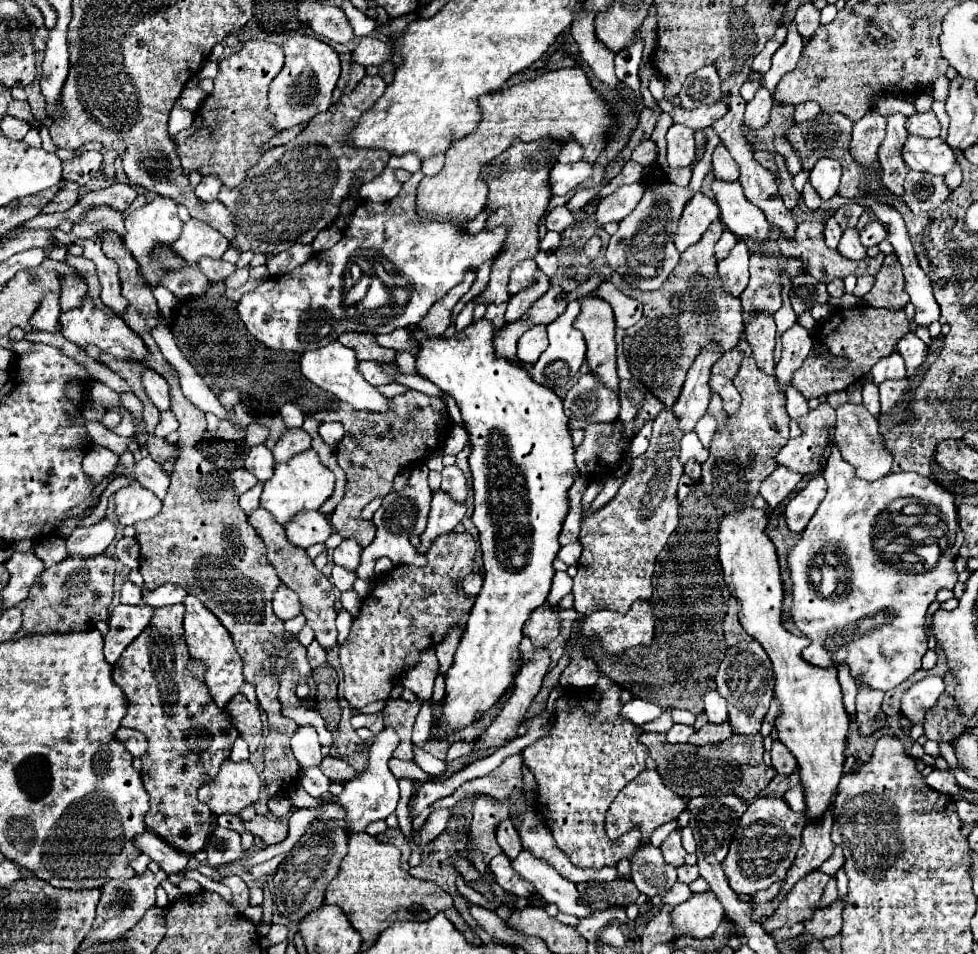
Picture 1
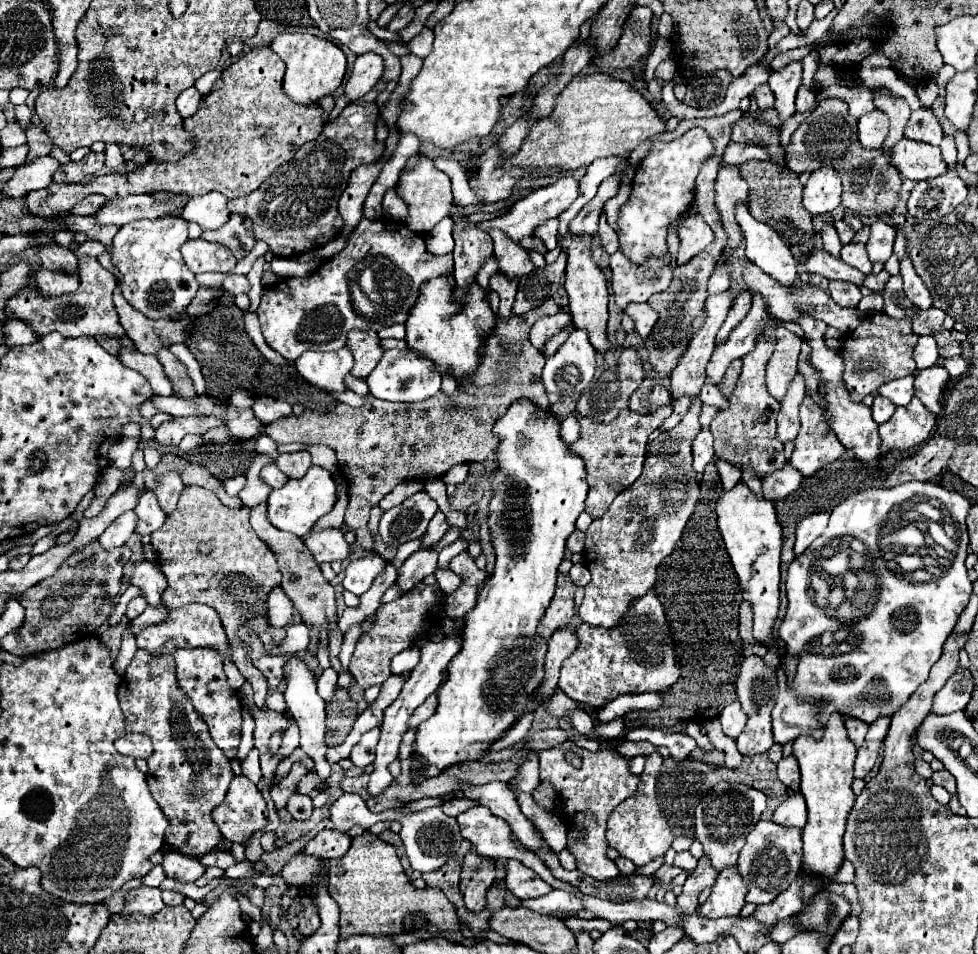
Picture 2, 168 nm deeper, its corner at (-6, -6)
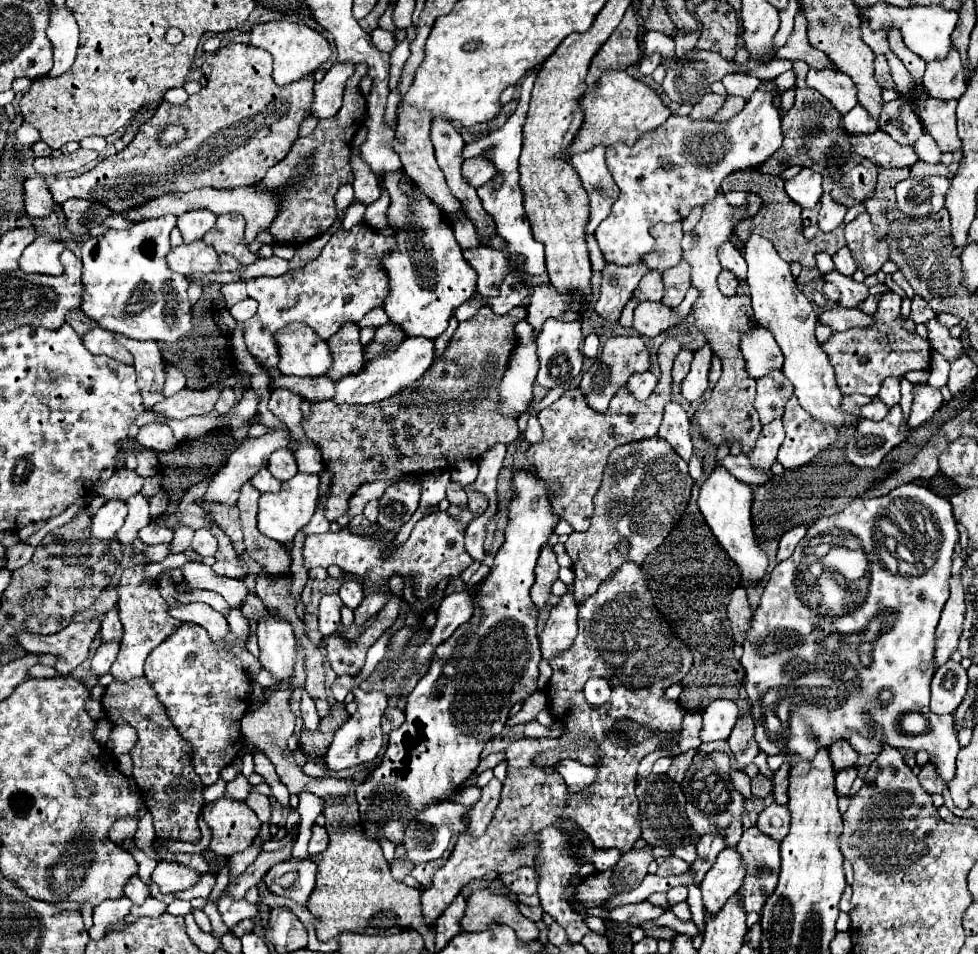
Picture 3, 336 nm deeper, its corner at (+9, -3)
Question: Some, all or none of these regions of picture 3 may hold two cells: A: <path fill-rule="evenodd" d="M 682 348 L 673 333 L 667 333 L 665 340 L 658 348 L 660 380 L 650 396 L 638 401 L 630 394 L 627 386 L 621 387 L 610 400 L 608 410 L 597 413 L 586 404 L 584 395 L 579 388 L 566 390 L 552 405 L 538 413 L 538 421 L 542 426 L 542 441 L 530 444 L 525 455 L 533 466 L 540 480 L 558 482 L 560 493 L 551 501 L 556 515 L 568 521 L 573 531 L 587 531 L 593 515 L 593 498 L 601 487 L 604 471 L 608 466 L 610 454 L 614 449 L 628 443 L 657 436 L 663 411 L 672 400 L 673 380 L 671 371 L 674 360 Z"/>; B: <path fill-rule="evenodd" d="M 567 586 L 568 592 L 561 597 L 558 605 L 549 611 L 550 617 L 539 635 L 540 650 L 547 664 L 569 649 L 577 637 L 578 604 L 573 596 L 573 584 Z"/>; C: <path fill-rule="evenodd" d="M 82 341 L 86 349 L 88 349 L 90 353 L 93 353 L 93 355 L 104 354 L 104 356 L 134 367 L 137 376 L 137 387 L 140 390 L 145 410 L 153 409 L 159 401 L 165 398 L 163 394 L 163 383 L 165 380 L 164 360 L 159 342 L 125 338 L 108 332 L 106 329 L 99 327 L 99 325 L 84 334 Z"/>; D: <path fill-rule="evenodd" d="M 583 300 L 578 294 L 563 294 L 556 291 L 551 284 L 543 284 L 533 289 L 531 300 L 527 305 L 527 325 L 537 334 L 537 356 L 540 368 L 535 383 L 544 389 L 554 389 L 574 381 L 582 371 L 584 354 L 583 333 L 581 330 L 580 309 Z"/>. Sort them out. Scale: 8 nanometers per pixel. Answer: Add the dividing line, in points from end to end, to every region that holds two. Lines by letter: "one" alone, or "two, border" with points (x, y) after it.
A: one
B: one
C: two, border (114, 334), (113, 338), (130, 353), (133, 365)
D: two, border (580, 320), (562, 321), (558, 318), (550, 317), (537, 334)

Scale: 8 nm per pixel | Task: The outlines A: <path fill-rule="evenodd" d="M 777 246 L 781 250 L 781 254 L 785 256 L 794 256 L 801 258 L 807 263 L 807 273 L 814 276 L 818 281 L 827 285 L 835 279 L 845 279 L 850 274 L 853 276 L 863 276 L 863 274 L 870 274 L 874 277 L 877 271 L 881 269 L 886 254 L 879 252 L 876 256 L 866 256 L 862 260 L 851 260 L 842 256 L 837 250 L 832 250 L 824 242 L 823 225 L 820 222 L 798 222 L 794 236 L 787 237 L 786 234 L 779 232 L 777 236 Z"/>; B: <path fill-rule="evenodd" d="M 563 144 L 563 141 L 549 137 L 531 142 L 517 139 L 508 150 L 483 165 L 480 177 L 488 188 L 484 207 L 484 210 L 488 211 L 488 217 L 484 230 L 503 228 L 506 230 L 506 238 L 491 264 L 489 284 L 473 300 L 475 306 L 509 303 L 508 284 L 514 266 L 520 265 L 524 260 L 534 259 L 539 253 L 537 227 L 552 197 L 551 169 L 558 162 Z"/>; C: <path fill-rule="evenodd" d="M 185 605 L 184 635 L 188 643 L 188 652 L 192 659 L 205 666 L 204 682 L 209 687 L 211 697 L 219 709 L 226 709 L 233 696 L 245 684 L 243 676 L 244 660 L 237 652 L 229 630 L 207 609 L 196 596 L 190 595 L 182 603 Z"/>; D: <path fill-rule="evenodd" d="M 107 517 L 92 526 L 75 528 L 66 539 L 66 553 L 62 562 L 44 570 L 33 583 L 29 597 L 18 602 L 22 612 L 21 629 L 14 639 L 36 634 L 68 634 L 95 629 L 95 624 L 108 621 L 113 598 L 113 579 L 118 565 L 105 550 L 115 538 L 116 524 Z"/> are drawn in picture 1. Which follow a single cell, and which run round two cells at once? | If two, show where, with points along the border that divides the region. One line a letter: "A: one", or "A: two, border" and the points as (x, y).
A: one
B: one
C: one
D: two, border (104, 553), (99, 553), (95, 556), (68, 557)

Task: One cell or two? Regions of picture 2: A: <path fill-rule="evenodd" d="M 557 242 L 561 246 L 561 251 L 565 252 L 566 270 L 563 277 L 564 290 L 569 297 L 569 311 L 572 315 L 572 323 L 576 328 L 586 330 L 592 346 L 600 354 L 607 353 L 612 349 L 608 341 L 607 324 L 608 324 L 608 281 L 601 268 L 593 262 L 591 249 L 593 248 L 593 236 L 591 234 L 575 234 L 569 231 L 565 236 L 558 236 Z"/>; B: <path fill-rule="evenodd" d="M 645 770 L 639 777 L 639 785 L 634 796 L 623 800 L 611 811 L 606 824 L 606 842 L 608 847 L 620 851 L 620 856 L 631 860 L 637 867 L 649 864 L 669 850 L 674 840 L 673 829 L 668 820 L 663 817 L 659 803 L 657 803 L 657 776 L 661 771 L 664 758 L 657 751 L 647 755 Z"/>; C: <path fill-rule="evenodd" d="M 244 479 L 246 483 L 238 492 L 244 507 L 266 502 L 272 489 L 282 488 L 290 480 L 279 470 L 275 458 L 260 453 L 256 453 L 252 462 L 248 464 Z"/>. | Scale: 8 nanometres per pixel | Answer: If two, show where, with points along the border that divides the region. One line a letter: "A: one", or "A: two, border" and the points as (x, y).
A: one
B: one
C: two, border (275, 463), (264, 466), (259, 472), (259, 477), (272, 488)

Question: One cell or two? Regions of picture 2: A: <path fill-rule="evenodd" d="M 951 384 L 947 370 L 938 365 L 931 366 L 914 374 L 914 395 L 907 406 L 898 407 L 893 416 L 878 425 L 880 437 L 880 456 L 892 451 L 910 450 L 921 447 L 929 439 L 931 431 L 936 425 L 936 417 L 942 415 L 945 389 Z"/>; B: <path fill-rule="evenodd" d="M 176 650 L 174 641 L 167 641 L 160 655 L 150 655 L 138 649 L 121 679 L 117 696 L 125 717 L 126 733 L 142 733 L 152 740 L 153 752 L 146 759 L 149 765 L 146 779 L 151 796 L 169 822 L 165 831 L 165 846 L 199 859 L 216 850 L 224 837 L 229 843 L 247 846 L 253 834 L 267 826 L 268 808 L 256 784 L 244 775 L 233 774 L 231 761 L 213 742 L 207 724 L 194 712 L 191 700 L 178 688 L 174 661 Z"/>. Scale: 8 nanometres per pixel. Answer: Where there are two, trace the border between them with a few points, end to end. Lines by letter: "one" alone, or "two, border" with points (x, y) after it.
A: two, border (914, 394), (924, 406), (935, 417)
B: two, border (236, 775), (231, 780), (222, 802), (211, 813), (211, 818), (223, 837)

